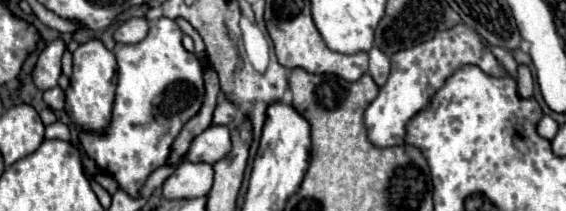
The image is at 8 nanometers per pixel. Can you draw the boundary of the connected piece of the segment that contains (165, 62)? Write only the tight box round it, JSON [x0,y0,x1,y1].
[80,17,204,195]

